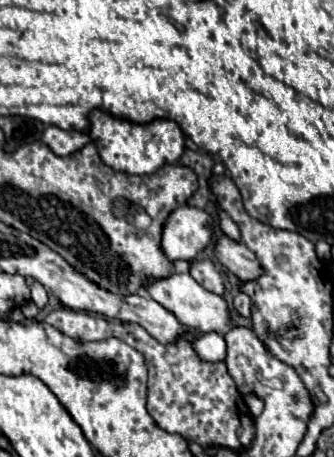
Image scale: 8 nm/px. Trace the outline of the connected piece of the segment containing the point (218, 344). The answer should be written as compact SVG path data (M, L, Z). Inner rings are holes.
M198 333L194 347L196 347L196 353L200 355L200 359L204 359L204 361L220 361L226 357L226 343L216 333L206 333L206 335Z

